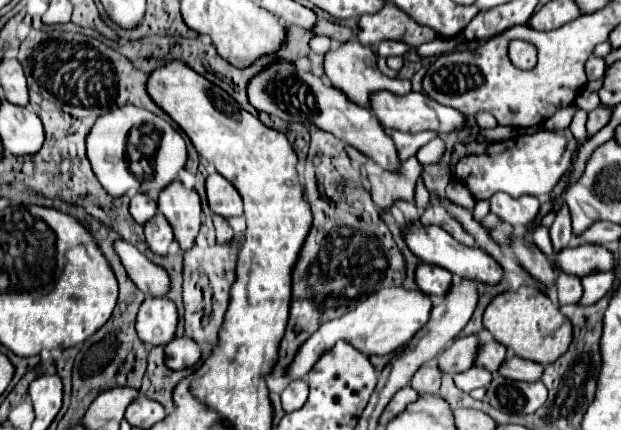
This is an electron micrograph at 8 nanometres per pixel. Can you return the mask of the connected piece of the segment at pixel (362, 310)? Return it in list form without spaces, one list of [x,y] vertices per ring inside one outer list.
[[[405,288],[379,290],[345,316],[321,324],[321,328],[299,348],[287,372],[289,380],[303,378],[309,372],[309,368],[317,362],[317,358],[325,350],[329,350],[337,340],[347,340],[365,354],[379,354],[379,356],[391,354],[403,348],[415,336],[415,332],[427,324],[429,310],[431,310],[431,298],[421,290],[405,290]]]

